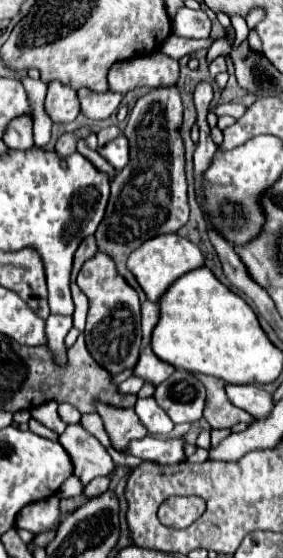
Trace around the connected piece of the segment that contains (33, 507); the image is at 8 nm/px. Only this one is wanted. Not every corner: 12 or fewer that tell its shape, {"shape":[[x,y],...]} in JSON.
{"shape":[[59,497],[27,505],[17,527],[35,535],[59,525]]}

